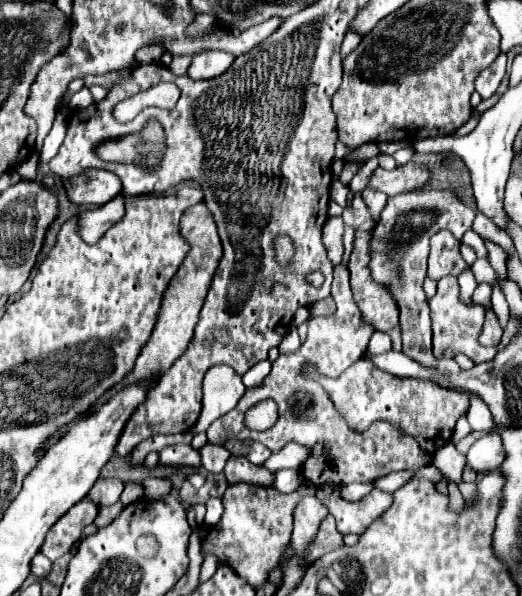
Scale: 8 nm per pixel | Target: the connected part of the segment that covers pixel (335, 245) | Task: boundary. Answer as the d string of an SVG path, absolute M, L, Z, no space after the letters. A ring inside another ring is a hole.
M328 217L326 223L324 223L324 233L322 233L322 241L328 249L328 257L334 265L340 263L342 259L342 253L344 253L344 247L342 247L342 229L344 229L344 223L342 223L342 217Z

